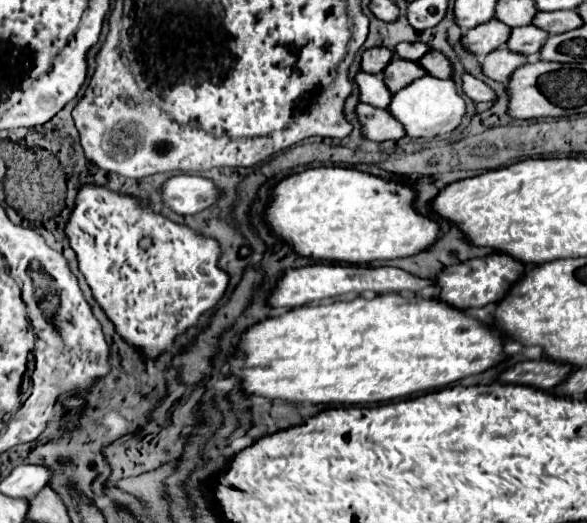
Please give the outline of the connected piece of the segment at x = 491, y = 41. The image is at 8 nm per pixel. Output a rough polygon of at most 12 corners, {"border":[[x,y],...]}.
{"border":[[489,20],[461,36],[467,52],[483,58],[509,38],[509,28]]}

